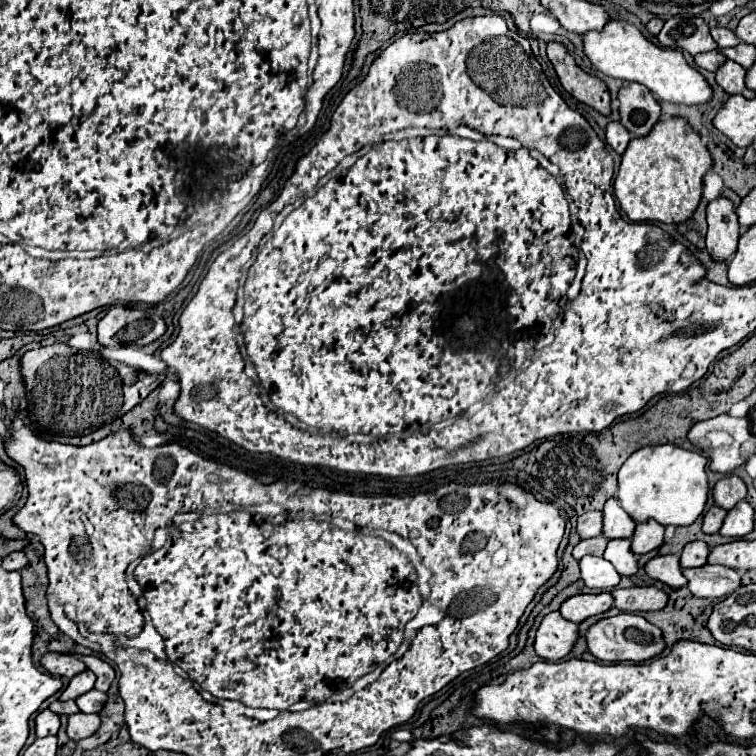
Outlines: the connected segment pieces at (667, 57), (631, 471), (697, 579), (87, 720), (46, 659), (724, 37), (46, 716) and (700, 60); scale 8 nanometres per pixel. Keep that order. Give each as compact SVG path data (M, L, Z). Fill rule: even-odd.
M610 19L610 23L606 23L602 31L588 31L586 35L582 35L582 43L584 55L598 71L624 81L642 83L660 101L678 105L702 105L712 97L712 89L708 87L704 77L686 63L682 51L654 45L628 21Z
M678 445L642 447L632 453L618 471L618 501L636 523L654 519L664 527L692 525L704 513L708 491L706 457Z
M704 565L698 569L684 569L684 575L688 579L688 589L692 591L692 595L708 599L728 597L742 583L742 575L736 569L724 565Z
M76 713L68 717L68 737L74 741L86 739L90 735L94 735L94 731L98 731L100 727L100 715L86 715L86 713Z
M58 653L44 655L42 657L42 665L44 665L44 669L48 673L60 675L60 677L68 677L68 679L72 679L74 675L78 675L78 673L88 669L80 659L76 659L72 655L58 655Z
M714 27L714 29L710 29L710 33L712 33L712 37L714 37L714 41L718 43L720 49L722 47L736 47L740 43L736 33L726 29L726 27Z
M42 711L36 717L36 735L38 737L48 737L48 735L56 735L60 729L60 717L52 711Z
M708 51L708 53L700 53L694 57L696 65L702 67L702 69L708 69L708 71L716 71L724 61L726 57L724 55L718 55L718 51Z

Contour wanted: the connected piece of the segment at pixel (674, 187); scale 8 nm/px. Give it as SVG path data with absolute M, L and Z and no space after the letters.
M670 117L656 123L650 135L630 141L614 181L614 195L632 221L684 223L694 215L700 203L704 175L712 169L712 163L708 147L688 121Z

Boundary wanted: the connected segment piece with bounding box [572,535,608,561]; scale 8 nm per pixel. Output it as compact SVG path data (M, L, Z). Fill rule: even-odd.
M598 535L598 537L594 537L594 539L584 539L584 541L580 541L576 547L574 547L574 559L582 559L584 555L602 555L604 553L604 549L606 549L606 543L608 543L608 539L604 537L604 535Z

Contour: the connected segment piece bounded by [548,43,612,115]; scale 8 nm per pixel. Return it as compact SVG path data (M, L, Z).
M548 43L548 59L552 61L556 75L562 83L562 87L576 97L580 103L590 105L602 115L610 115L610 91L606 83L598 77L592 77L584 73L574 59L568 55L566 47L560 43Z

